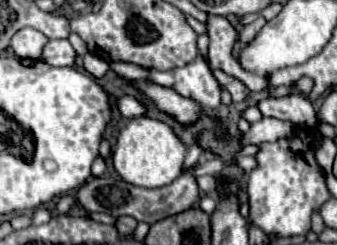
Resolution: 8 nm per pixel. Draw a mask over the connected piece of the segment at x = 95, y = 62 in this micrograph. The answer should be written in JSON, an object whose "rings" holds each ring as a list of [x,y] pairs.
{"rings":[[[86,53],[84,55],[84,69],[94,75],[94,77],[102,77],[108,69],[110,69],[110,63],[100,59],[98,55],[92,55],[92,53]]]}

